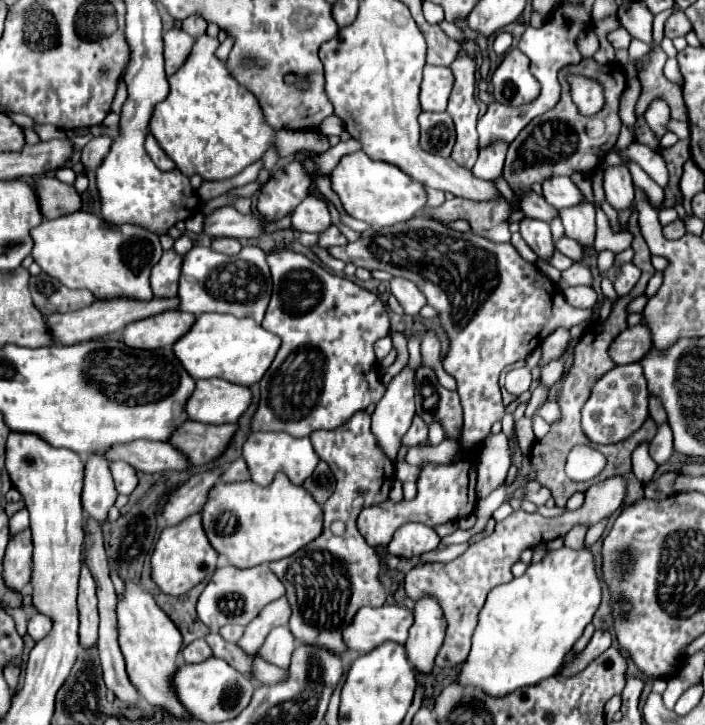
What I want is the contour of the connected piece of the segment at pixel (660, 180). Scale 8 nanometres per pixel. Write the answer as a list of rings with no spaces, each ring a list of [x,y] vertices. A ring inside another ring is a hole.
[[[636,141],[631,143],[631,147],[618,153],[623,157],[631,157],[633,161],[637,161],[639,165],[641,165],[641,169],[657,183],[657,185],[661,185],[661,187],[667,187],[669,185],[669,169],[667,169],[667,165],[665,165],[665,159],[659,155],[659,153],[655,153],[655,151],[651,151],[649,147],[645,144],[636,144]]]

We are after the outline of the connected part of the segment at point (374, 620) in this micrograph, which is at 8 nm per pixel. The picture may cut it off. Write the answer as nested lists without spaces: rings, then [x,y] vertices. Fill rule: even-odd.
[[[383,605],[383,607],[363,607],[357,611],[353,621],[345,627],[343,641],[347,649],[357,653],[369,653],[385,641],[405,643],[409,637],[409,627],[413,625],[413,613],[407,607]]]

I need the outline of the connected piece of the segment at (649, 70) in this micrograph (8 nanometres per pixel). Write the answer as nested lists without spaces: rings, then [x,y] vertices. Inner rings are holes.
[[[655,45],[649,51],[649,63],[645,63],[645,65],[637,63],[637,77],[643,85],[643,93],[639,97],[635,113],[643,115],[655,97],[663,97],[671,107],[671,117],[677,121],[687,121],[683,89],[681,89],[681,85],[675,85],[665,79],[665,75],[663,75],[665,61],[667,61],[667,55],[663,53],[663,49],[659,45]]]

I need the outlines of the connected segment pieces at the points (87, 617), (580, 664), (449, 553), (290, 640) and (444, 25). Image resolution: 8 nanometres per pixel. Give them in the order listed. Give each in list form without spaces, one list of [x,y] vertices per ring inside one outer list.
[[[83,565],[81,579],[79,579],[79,643],[85,651],[97,647],[97,627],[99,627],[99,613],[97,613],[97,597],[95,597],[95,581],[89,569]]]
[[[597,629],[595,631],[595,635],[591,637],[591,641],[589,641],[589,645],[581,651],[581,653],[577,653],[567,665],[565,665],[565,669],[563,669],[563,677],[573,677],[573,675],[577,675],[577,671],[581,671],[581,669],[585,669],[585,665],[589,665],[593,659],[597,659],[597,655],[601,655],[603,651],[607,651],[611,647],[611,633],[607,631],[607,629]]]
[[[471,541],[461,543],[461,545],[445,545],[445,543],[441,543],[437,549],[433,549],[429,553],[423,553],[421,561],[441,561],[441,563],[447,563],[447,561],[457,559],[459,553],[465,553],[465,549],[471,547],[471,545],[473,545]]]
[[[283,625],[283,627],[277,627],[269,633],[269,637],[265,639],[263,647],[257,653],[263,659],[287,669],[293,649],[295,649],[295,637],[293,637],[293,633],[289,633],[289,627]]]
[[[443,20],[439,26],[443,31],[452,39],[456,40],[457,42],[464,42],[464,34],[462,31],[456,26],[454,23],[449,23],[445,20]]]

